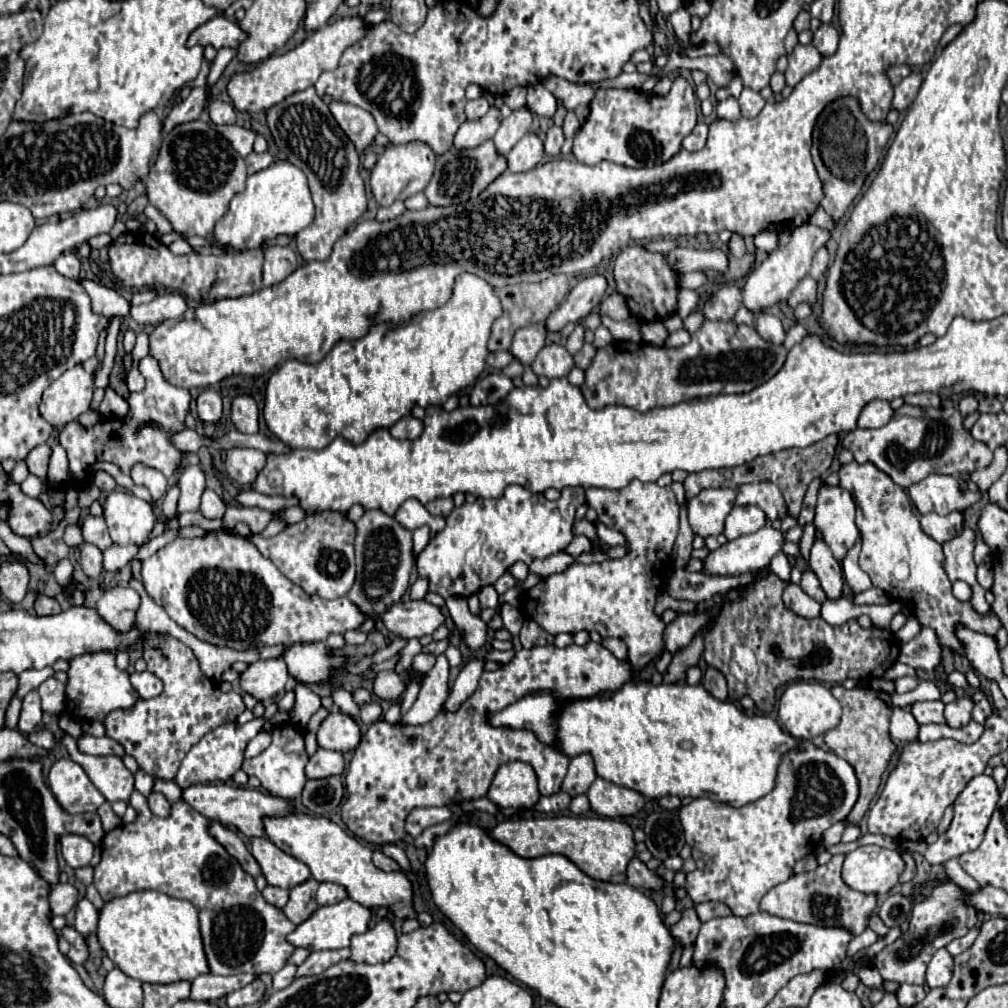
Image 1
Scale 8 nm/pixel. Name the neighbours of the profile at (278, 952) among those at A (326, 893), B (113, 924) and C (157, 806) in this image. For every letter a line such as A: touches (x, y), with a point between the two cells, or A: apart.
A: apart
B: touches (179, 898)
C: touches (154, 813)

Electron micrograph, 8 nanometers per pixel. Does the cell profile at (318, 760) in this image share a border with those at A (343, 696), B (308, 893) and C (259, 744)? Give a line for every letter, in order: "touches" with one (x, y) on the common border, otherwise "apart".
A: apart
B: apart
C: apart

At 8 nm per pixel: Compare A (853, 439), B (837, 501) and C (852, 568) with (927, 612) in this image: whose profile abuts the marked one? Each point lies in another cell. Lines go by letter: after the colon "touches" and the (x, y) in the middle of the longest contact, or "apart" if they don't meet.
A: touches (882, 471)
B: touches (855, 508)
C: touches (860, 566)

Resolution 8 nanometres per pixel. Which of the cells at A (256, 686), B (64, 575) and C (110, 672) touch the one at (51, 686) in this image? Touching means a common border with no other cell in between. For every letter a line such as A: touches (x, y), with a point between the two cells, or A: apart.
A: apart
B: apart
C: touches (65, 696)

